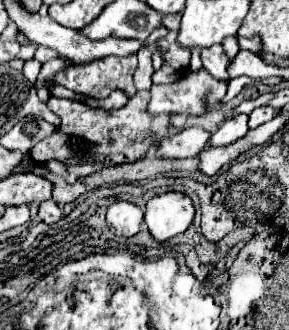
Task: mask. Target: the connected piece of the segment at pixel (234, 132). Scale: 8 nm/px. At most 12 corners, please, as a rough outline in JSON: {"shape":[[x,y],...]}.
{"shape":[[246,114],[224,120],[210,146],[228,146],[246,134]]}

